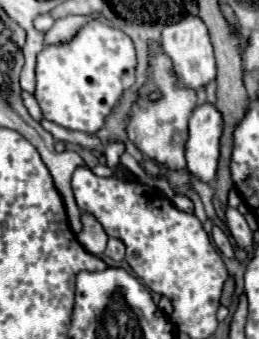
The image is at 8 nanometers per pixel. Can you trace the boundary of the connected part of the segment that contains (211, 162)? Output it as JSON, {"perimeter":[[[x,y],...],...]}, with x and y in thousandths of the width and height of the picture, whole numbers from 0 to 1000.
{"perimeter":[[[815,304],[768,310],[730,351],[722,499],[784,540],[830,528],[846,475],[846,410],[861,392],[861,345]]]}

